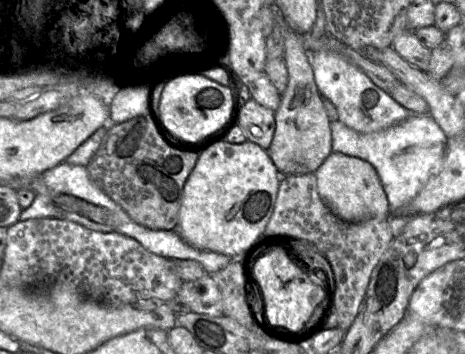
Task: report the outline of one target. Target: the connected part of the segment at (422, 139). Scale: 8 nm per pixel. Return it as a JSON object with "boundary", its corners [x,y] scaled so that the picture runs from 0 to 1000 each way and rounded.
{"boundary":[[[886,325],[826,367],[774,376],[729,339],[710,342],[714,427],[772,446],[798,463],[819,511],[839,588],[837,636],[845,667],[856,664],[880,613],[843,610],[841,599],[884,568],[951,466],[961,384],[923,325]]]}

